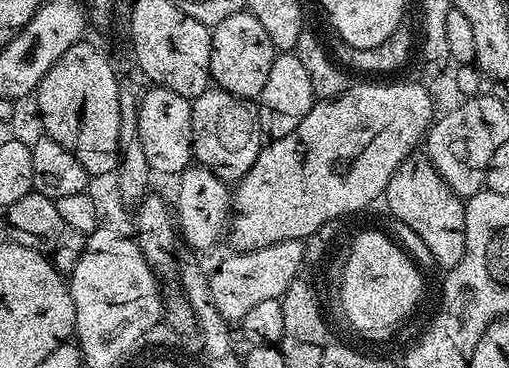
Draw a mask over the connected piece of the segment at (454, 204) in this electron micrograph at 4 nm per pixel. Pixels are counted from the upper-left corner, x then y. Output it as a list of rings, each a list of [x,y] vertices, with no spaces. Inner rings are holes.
[[[411,154],[392,174],[384,193],[384,201],[390,207],[395,221],[410,226],[428,246],[437,267],[442,270],[454,268],[464,258],[466,249],[466,227],[463,197],[456,195],[440,178],[436,166],[422,154]]]

